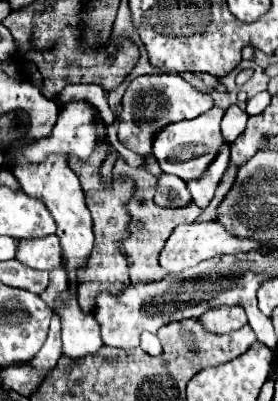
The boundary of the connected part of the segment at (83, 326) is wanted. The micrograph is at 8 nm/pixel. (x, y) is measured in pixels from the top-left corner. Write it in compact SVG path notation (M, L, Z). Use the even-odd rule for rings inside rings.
M65 289L55 299L53 311L59 315L63 327L63 353L71 359L93 355L101 349L101 333L93 315L81 311L77 303L77 293Z

